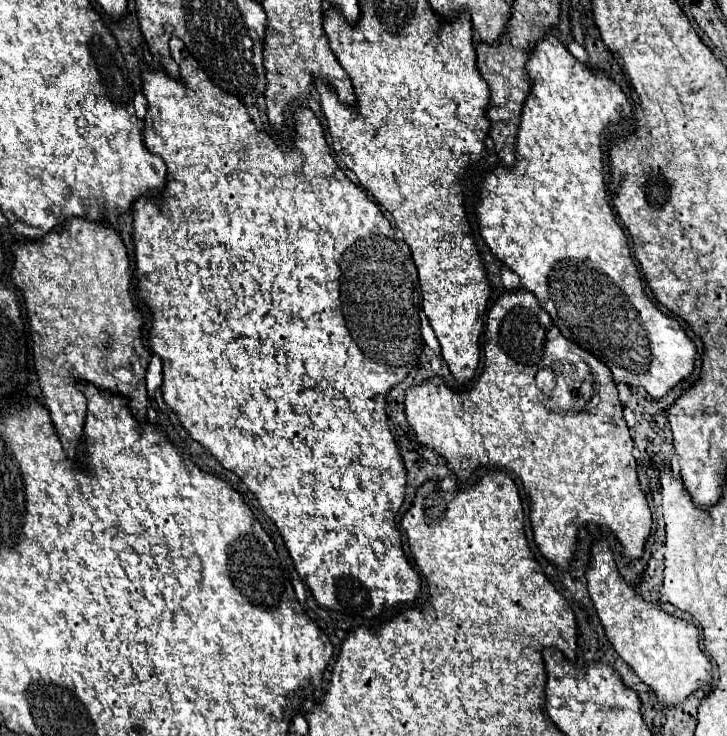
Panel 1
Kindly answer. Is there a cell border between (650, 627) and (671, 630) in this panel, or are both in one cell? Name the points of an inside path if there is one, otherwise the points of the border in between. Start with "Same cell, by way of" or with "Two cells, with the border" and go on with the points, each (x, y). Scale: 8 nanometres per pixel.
Same cell, by way of (662, 627)

